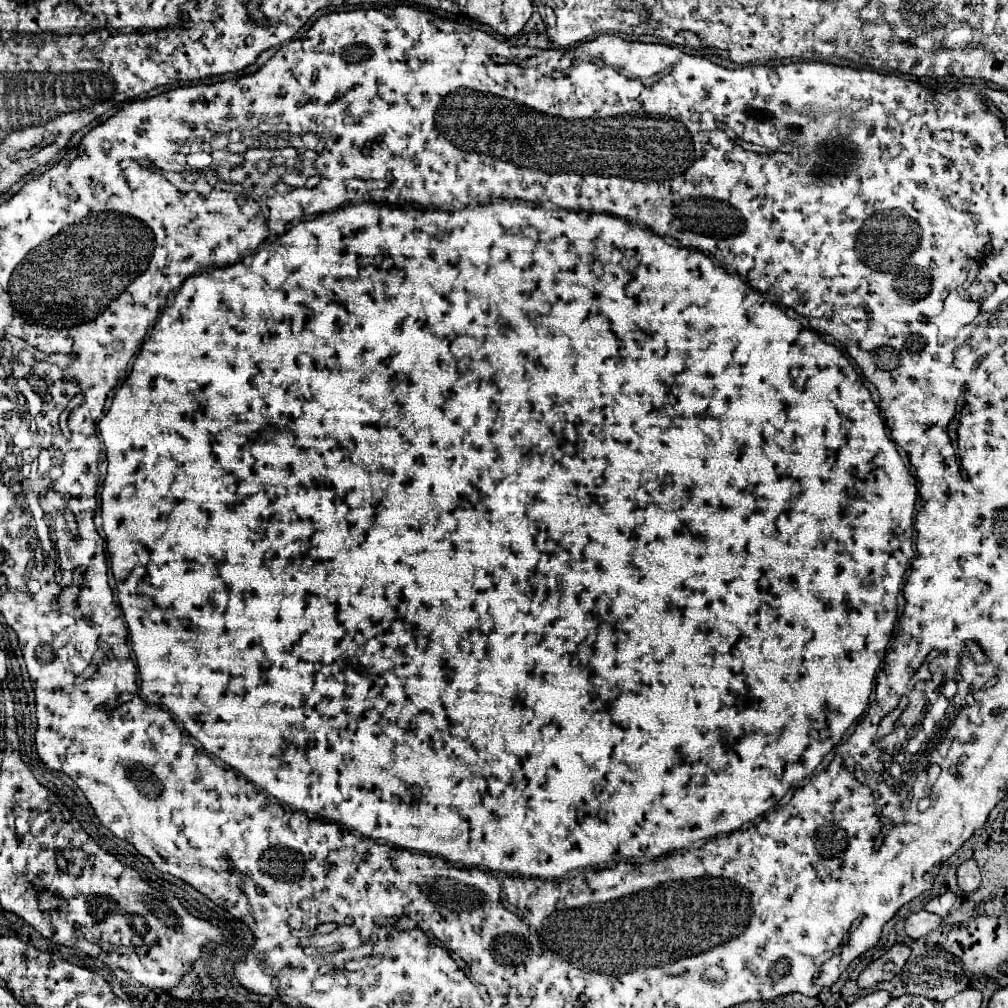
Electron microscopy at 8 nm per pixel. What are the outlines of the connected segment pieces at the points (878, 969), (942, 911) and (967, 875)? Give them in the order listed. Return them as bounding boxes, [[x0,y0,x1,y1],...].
[[858,944,910,988],[924,892,956,918],[958,860,980,892]]

